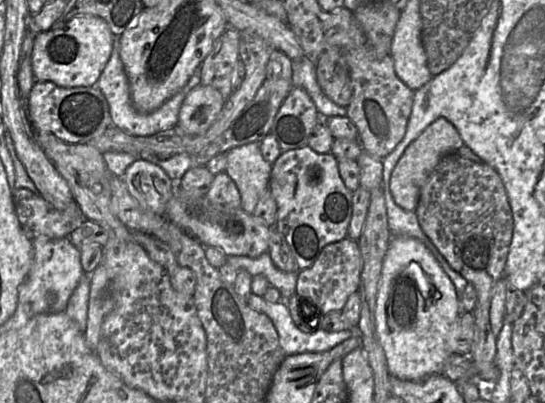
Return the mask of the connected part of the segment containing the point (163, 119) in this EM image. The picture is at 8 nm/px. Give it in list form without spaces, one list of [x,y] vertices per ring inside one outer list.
[[[114,35],[113,50],[109,61],[103,69],[98,82],[95,84],[105,96],[113,124],[126,134],[147,137],[177,126],[179,110],[188,93],[200,84],[201,65],[195,70],[187,84],[175,95],[165,101],[159,108],[149,113],[139,112],[131,99],[129,80],[120,58],[120,36]]]

